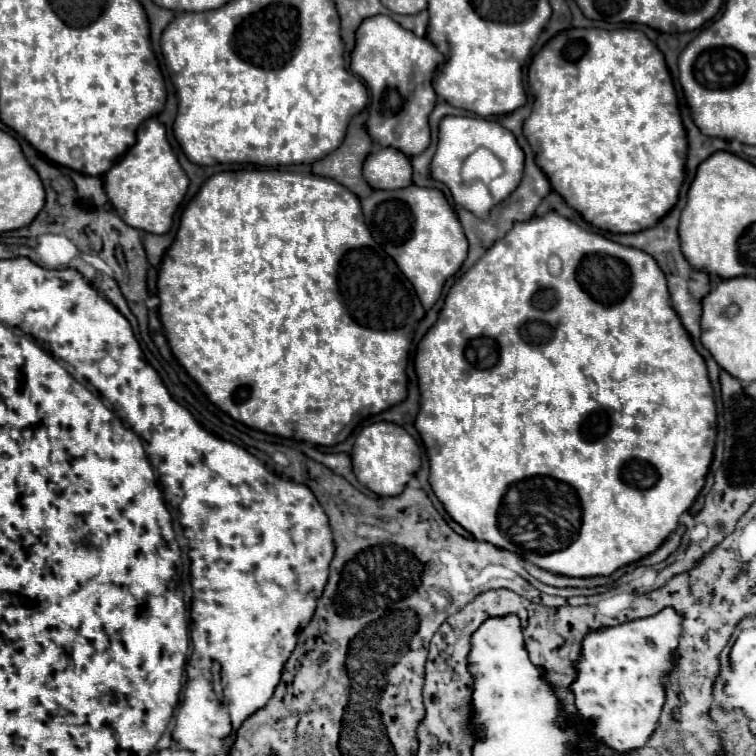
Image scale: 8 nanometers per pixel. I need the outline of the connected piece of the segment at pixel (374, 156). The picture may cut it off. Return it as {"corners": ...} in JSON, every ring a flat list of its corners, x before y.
{"corners":[[397,148,371,152,363,166,363,176,373,188,405,188,411,180,411,160]]}

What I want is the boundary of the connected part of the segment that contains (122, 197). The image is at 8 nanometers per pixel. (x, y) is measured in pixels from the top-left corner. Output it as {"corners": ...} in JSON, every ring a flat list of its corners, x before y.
{"corners":[[149,118,139,126,135,146,125,154,123,160,103,174,103,186,125,224,143,232,165,234,169,232,173,214,187,192,189,178,173,154,165,126,155,118]]}

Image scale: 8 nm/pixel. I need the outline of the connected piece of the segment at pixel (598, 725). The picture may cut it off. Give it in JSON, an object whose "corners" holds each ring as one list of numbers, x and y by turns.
{"corners":[[665,608,647,620,633,620,631,624,603,628,603,632,591,632,591,636,583,640,583,656,579,656,579,664,575,666,579,676,571,688,575,692,579,718,591,720,595,724,595,736,599,736,599,740,611,744,611,748,619,752,639,748,649,740,649,734,653,734,661,706,665,702,663,676,671,670,671,652,675,650,677,642,679,616,675,616,671,608]]}

